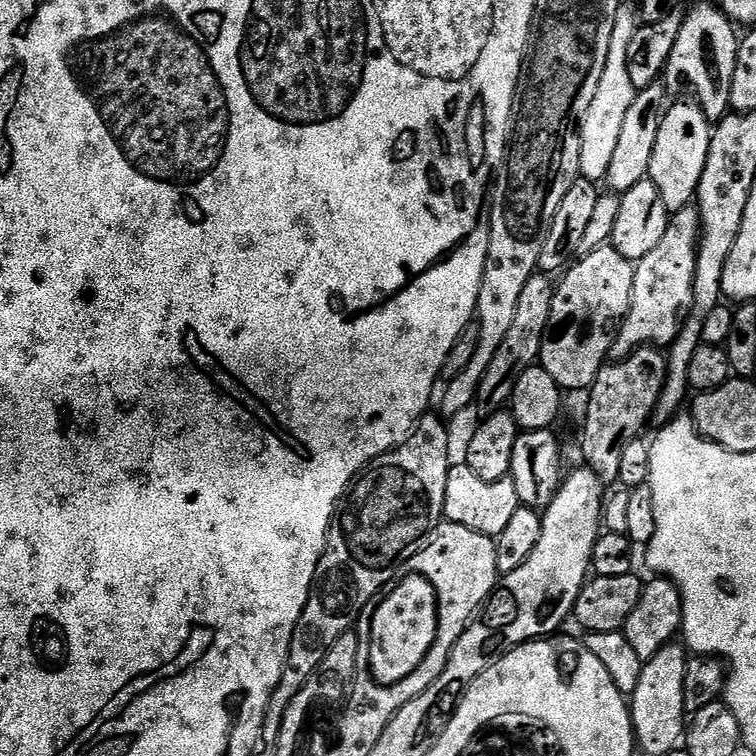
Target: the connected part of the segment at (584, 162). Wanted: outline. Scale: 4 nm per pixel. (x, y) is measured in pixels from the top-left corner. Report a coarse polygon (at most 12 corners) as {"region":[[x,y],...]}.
{"region":[[621,3],[606,70],[580,120],[580,174],[607,181],[638,89],[626,70],[637,27]]}

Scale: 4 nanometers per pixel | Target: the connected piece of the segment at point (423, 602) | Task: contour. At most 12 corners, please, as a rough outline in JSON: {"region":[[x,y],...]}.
{"region":[[407,573],[371,622],[370,670],[393,685],[437,636],[437,594]]}

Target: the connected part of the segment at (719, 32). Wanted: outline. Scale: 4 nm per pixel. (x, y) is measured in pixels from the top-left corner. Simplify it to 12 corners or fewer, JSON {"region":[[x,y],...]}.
{"region":[[715,3],[687,9],[664,67],[709,122],[730,112],[738,32]]}

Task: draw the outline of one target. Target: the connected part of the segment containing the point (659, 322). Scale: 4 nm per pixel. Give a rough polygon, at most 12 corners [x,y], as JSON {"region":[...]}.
{"region":[[671,213],[635,261],[610,353],[668,346],[692,306],[700,213]]}

